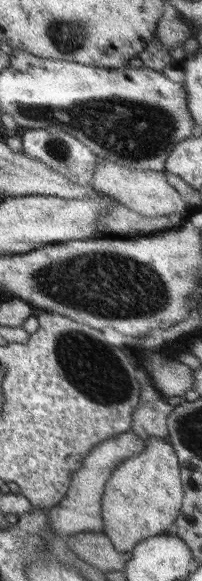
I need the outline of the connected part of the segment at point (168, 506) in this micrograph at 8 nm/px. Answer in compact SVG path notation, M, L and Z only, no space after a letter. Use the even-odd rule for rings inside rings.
M162 438L145 440L144 452L124 460L108 478L102 498L104 532L112 541L116 551L132 552L136 544L146 538L167 534L174 529L174 523L183 511L184 491L182 466L172 445Z

